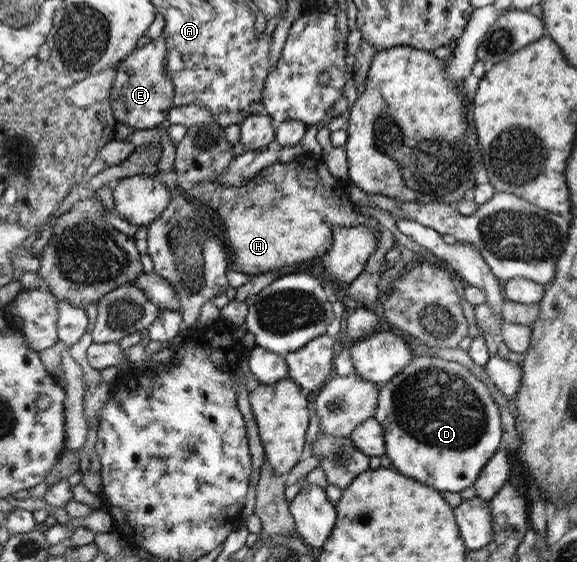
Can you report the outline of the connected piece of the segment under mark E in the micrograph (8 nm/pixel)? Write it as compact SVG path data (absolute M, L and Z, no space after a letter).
M161 35L151 39L140 49L134 50L118 64L113 91L109 96L113 115L118 123L124 123L135 130L152 128L166 120L169 110L174 107L175 89L165 69L166 53L165 38Z

